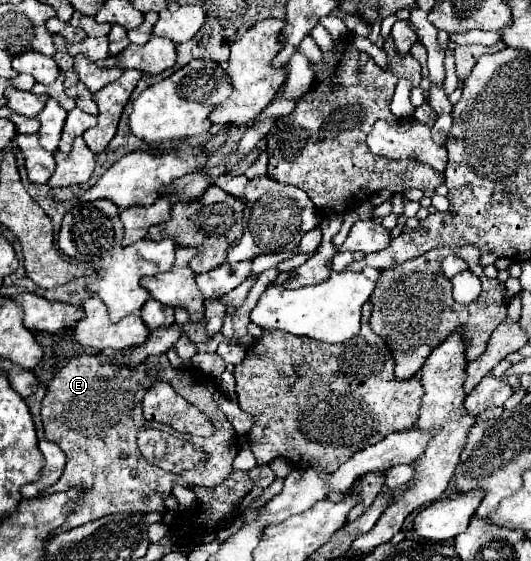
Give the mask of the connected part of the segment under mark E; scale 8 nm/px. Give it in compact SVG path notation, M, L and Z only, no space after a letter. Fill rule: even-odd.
M115 351L111 355L101 353L73 357L63 369L55 373L43 397L41 419L45 425L45 439L61 447L67 463L61 479L51 487L43 489L39 497L67 491L73 487L83 489L77 501L67 503L67 519L61 527L53 529L53 535L65 533L73 527L85 525L111 513L165 513L163 493L171 493L173 483L185 487L203 483L209 487L227 479L233 471L231 465L239 451L239 445L231 423L215 405L215 401L221 397L215 377L207 377L205 373L199 373L199 369L173 369L165 355L149 355L143 363L129 369L117 361L119 355L123 355L123 351ZM161 381L171 383L171 387L177 389L187 399L187 403L195 405L201 413L205 413L215 427L215 433L211 437L189 435L193 443L201 445L209 453L205 465L197 467L197 471L173 475L148 464L137 449L135 435L141 427L147 425L141 413L143 395L149 391L149 387Z

